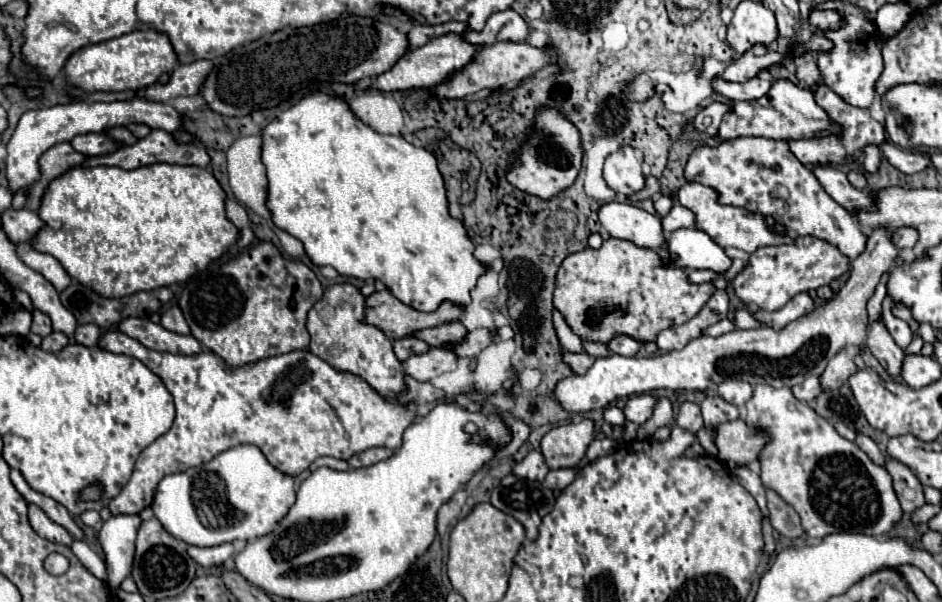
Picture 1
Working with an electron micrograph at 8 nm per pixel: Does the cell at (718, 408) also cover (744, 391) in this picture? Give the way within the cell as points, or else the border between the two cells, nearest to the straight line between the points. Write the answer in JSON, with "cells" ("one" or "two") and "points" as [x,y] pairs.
{"cells":"two","points":[[715,392],[720,397],[722,397],[724,401],[728,401],[728,403],[732,403],[732,405],[736,405],[737,408],[741,409]]}

